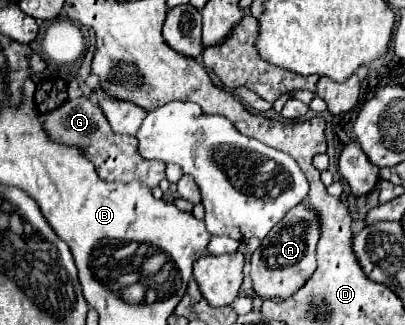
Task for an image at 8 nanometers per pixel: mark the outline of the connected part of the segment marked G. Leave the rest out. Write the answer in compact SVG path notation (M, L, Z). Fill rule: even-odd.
M77 98L77 100L67 100L53 112L43 114L43 128L47 130L51 140L57 140L59 144L65 146L79 146L85 150L87 158L95 164L99 176L105 182L145 182L149 188L155 188L163 178L165 178L165 164L163 162L147 162L137 154L135 138L133 136L123 136L111 132L111 126L107 118L103 116L101 108L97 102L89 98Z

